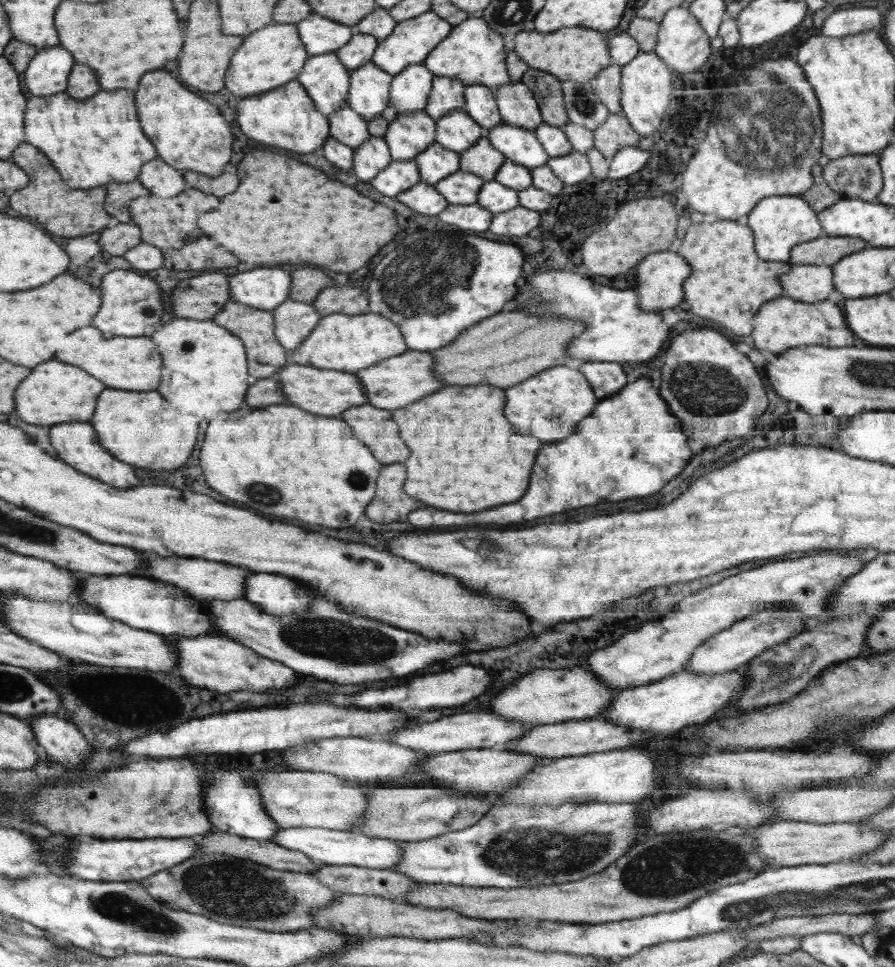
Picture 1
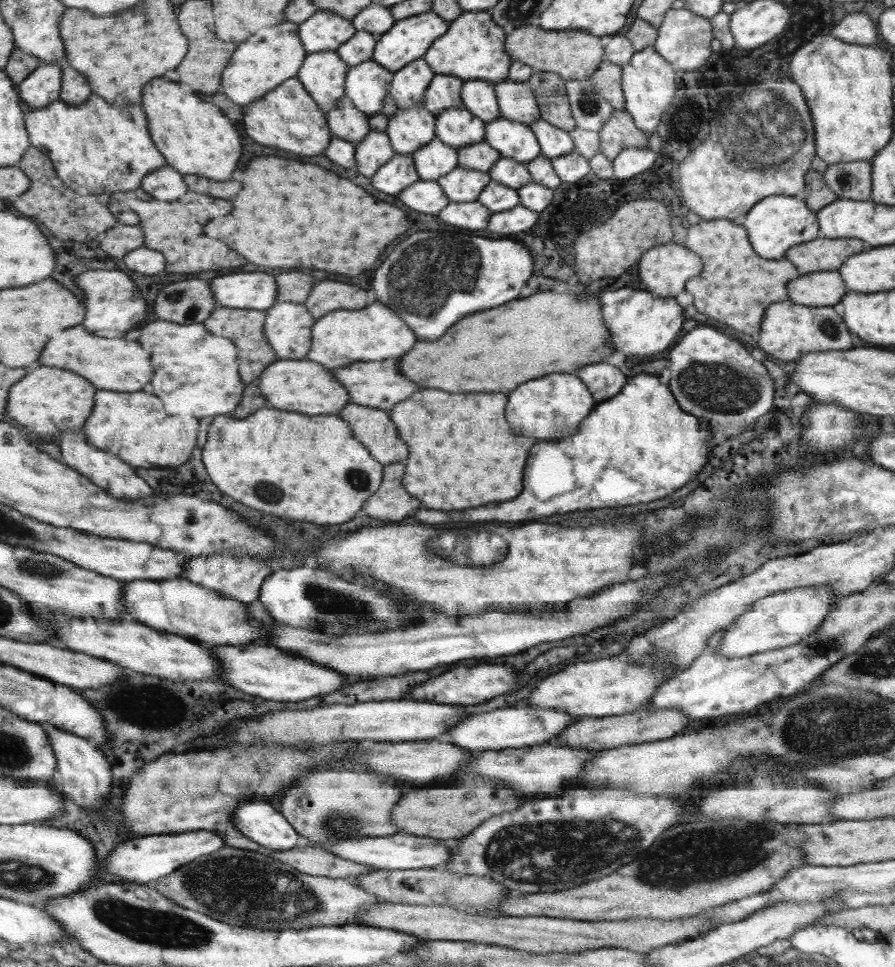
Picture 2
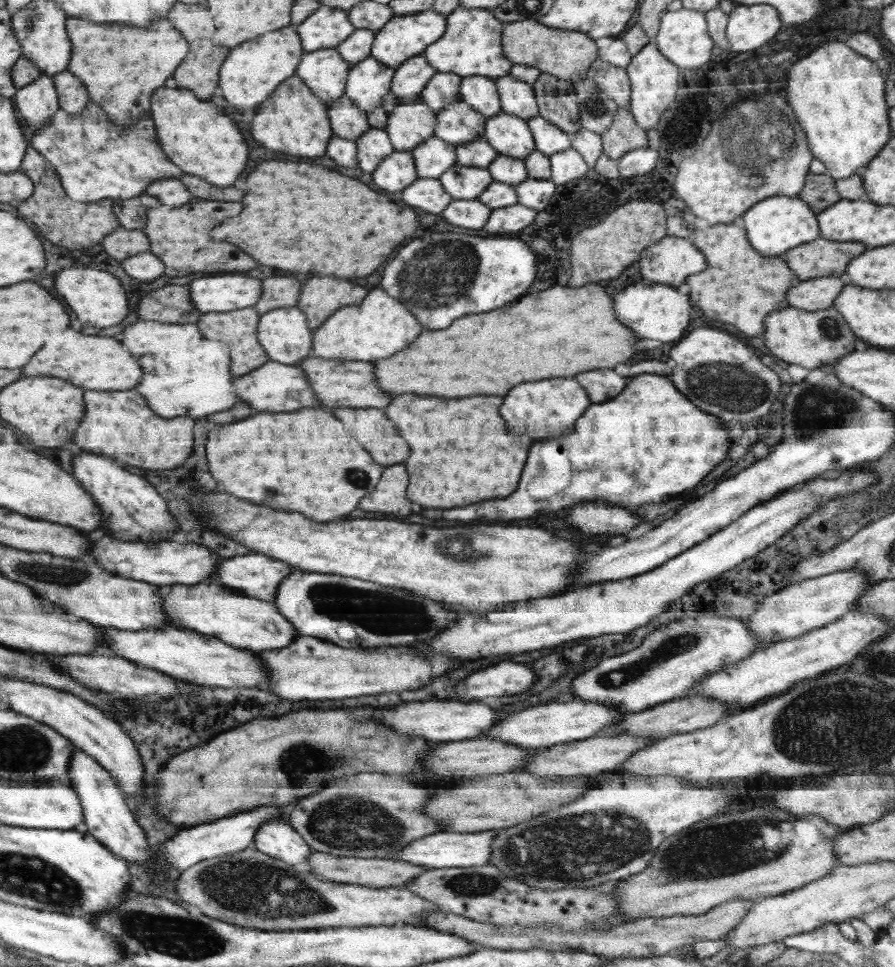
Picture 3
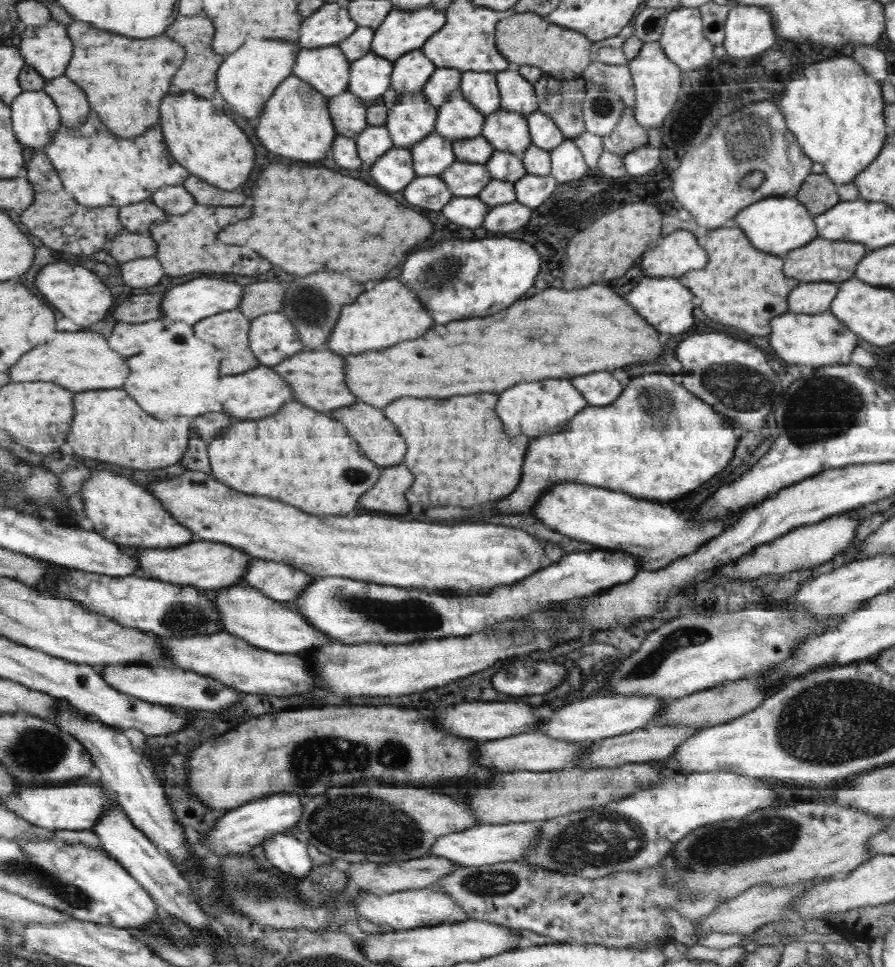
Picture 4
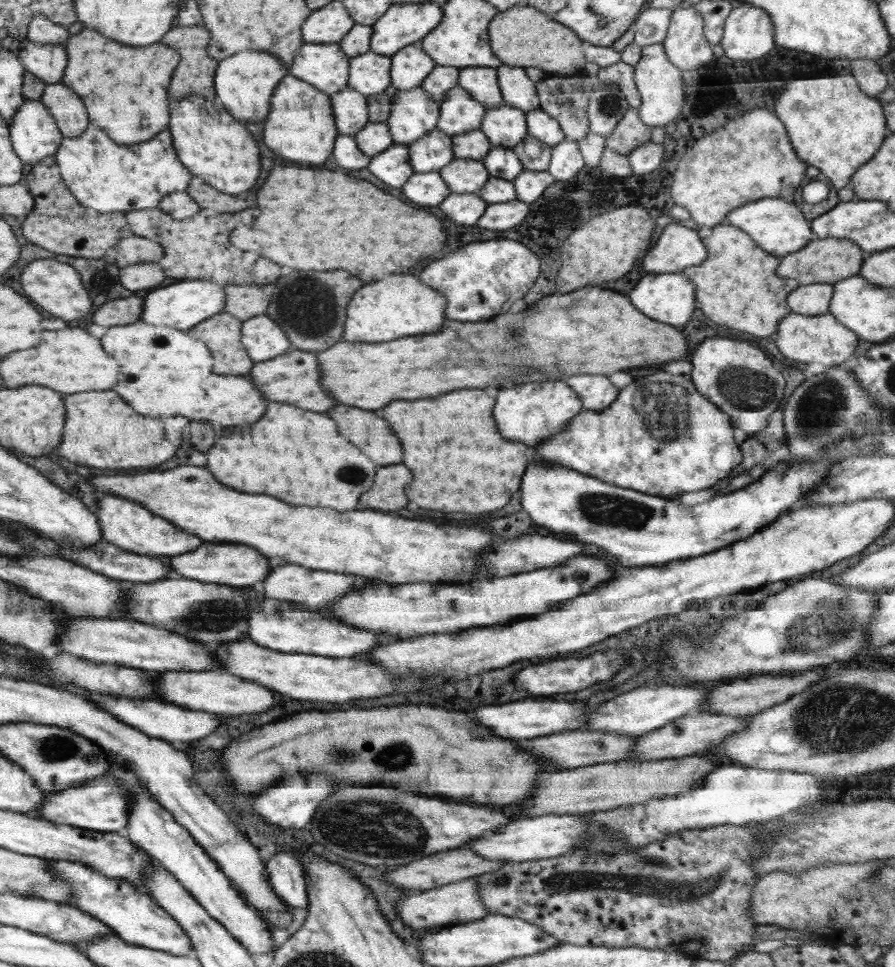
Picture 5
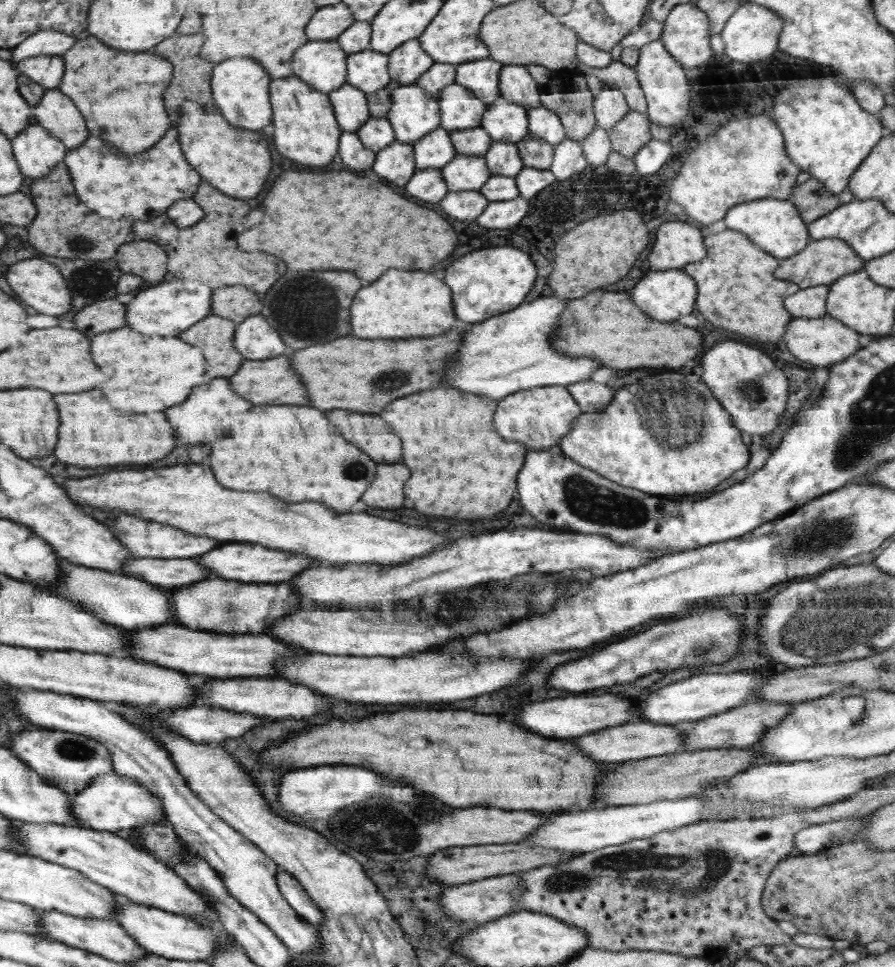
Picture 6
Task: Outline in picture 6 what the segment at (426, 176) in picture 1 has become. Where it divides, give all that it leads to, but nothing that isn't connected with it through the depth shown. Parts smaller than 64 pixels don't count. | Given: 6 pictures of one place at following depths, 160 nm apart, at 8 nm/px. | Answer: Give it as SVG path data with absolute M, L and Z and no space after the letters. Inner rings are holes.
M442 128L433 131L430 138L422 137L422 142L412 144L418 170L442 169L458 155L449 131Z

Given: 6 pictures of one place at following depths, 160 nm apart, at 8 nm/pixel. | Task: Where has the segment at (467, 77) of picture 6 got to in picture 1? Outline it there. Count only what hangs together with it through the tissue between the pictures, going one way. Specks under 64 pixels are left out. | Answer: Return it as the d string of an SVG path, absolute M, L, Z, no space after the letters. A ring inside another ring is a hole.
M467 85L464 96L464 111L483 129L490 130L504 123L497 107L493 88L486 85Z

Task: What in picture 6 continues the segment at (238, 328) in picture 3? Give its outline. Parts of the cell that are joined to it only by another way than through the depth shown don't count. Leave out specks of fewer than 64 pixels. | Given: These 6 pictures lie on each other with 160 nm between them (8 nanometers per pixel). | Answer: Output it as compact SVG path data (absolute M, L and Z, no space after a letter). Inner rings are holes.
M214 314L177 335L178 338L200 347L207 359L209 378L232 377L240 370L246 358L234 350L237 324Z

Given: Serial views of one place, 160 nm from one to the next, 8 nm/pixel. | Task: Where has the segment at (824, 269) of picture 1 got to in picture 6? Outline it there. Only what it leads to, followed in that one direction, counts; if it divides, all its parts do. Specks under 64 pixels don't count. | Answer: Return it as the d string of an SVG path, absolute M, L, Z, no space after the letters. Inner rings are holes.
M818 285L800 289L798 294L786 298L786 310L796 318L822 318L828 314L828 296L831 287Z

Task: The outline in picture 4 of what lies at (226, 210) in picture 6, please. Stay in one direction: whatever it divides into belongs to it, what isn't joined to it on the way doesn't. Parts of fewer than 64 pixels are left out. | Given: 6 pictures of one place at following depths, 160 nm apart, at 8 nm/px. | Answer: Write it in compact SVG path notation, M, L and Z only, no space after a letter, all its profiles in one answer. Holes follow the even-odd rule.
M190 176L190 182L184 182L184 188L192 194L196 204L204 204L204 206L242 206L246 200L244 194L220 190L196 176Z

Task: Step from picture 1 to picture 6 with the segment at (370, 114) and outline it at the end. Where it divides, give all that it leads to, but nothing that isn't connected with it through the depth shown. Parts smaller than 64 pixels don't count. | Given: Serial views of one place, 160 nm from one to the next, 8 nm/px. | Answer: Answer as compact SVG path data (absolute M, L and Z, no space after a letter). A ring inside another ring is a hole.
M373 48L348 56L346 82L365 93L384 88L392 76L389 75L389 55Z

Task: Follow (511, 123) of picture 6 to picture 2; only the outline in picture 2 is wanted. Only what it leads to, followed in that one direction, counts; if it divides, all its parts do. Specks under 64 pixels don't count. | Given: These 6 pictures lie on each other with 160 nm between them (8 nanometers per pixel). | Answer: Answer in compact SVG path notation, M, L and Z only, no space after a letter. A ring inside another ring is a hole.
M502 116L489 122L486 142L498 150L502 157L521 163L534 161L541 156L541 145L532 127Z

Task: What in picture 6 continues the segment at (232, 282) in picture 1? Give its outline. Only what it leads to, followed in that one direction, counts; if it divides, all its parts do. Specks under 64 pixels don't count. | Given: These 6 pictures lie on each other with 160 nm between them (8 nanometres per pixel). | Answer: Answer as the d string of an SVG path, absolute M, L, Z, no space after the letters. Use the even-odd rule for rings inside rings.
M178 278L162 280L140 291L126 305L125 326L146 336L174 337L212 314L213 297L214 289L202 281Z

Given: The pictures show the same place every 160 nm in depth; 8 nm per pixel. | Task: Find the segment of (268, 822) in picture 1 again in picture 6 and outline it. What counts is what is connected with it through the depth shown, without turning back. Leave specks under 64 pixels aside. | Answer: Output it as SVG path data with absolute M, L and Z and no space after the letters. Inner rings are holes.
M280 869L280 872L277 874L277 883L286 902L299 916L313 925L321 925L321 922L324 920L324 912L317 907L317 903L314 903L309 898L309 893L298 882L298 879L293 877L293 874Z

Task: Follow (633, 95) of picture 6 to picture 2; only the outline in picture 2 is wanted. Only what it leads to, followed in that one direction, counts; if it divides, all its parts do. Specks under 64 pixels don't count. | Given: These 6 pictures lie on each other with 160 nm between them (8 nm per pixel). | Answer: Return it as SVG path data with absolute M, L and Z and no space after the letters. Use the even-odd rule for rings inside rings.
M602 62L597 73L590 79L595 89L613 106L614 109L625 110L625 98L622 88L623 67L611 62Z

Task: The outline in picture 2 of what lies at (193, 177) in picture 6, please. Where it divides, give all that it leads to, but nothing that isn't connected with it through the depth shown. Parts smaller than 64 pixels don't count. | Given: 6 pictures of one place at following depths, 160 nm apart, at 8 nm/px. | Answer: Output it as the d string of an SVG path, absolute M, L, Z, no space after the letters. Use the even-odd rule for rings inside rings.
M92 94L88 100L78 106L58 100L44 108L27 107L27 109L27 125L33 145L53 159L58 168L58 174L62 176L66 186L74 189L75 193L92 197L92 194L104 194L104 192L136 190L136 188L141 188L140 182L146 174L150 174L156 168L166 166L164 156L158 152L149 134L148 118L144 116L144 110L140 106L120 108L106 102L101 95Z

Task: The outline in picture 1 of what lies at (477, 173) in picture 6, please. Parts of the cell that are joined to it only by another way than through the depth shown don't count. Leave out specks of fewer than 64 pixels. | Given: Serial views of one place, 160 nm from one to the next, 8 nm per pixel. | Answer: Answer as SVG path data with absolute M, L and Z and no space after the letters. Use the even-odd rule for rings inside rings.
M459 170L438 182L436 189L445 195L449 204L474 204L485 181L481 175Z

